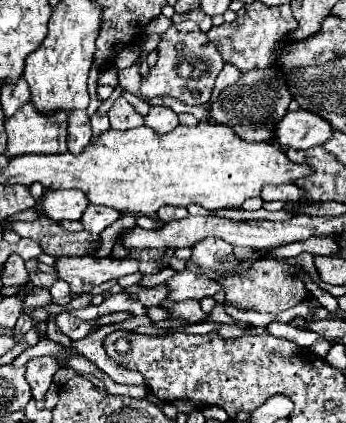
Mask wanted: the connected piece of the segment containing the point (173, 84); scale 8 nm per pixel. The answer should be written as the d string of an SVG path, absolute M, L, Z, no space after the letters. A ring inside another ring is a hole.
M180 22L172 24L162 36L157 45L158 57L156 66L150 68L148 78L142 82L142 96L152 98L152 96L172 96L182 100L184 104L206 104L212 96L212 88L216 82L216 76L220 74L224 60L214 46L214 42L208 40L208 36L200 30L198 24L194 22ZM184 64L192 64L192 74L184 76L180 68Z

